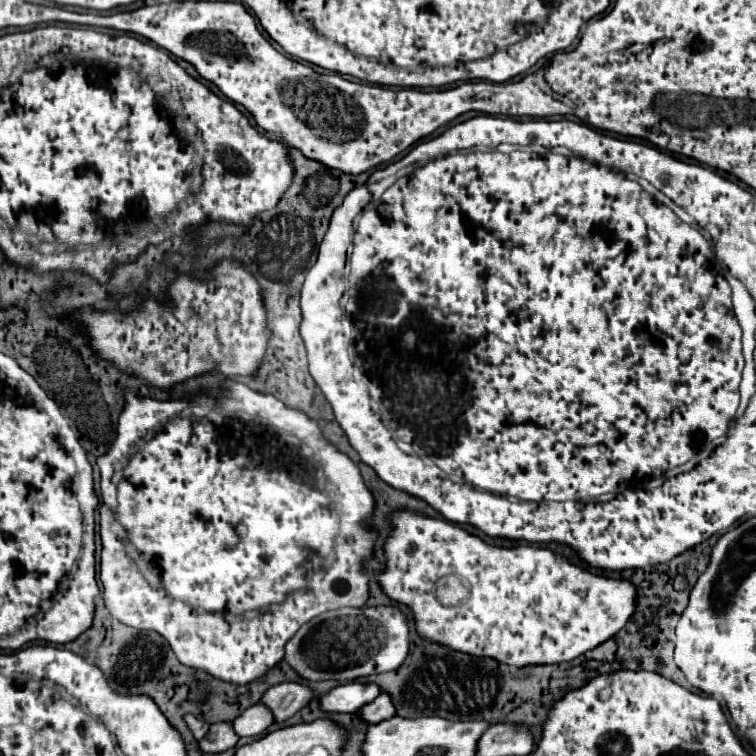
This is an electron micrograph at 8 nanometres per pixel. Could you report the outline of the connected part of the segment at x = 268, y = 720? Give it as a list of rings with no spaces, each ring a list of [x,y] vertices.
[[[259,702],[247,708],[241,716],[237,716],[237,720],[233,720],[233,726],[239,736],[257,736],[265,732],[273,722],[273,712],[269,712],[269,708],[265,708],[265,704]]]

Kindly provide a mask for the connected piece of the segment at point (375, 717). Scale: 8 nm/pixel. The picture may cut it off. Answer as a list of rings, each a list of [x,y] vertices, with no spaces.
[[[381,692],[373,702],[369,702],[363,710],[359,710],[359,714],[369,722],[369,724],[377,724],[385,718],[391,718],[395,714],[395,704],[391,700],[389,694]]]

